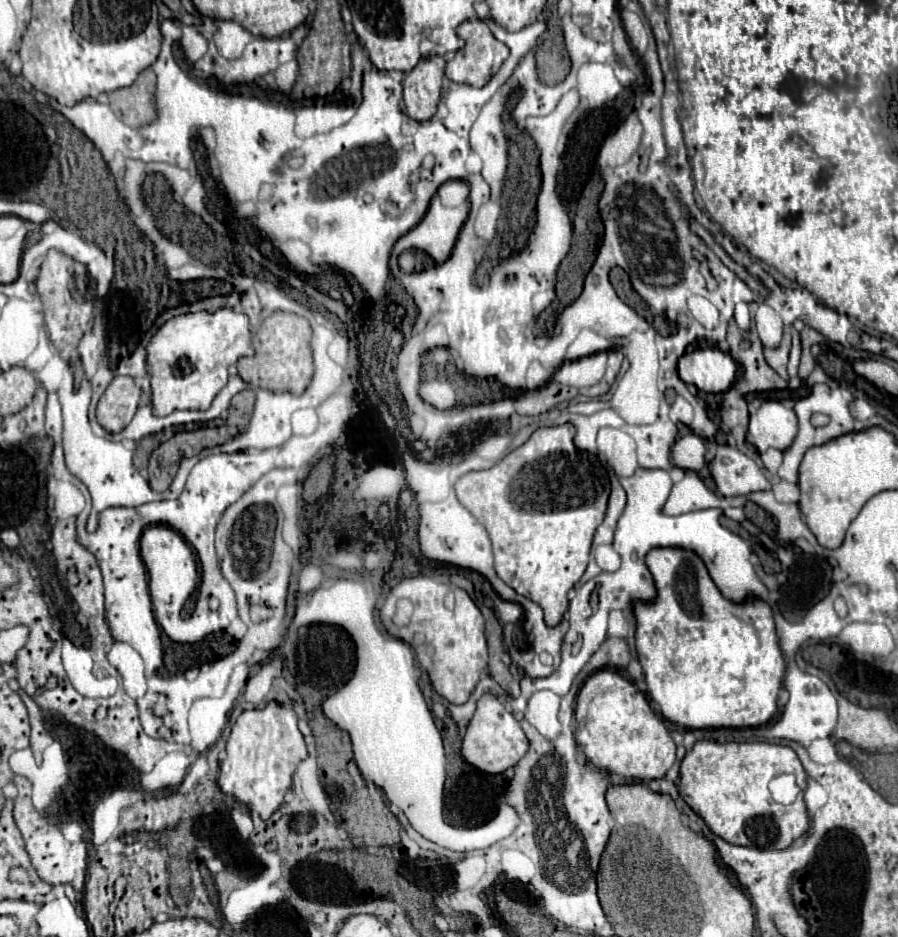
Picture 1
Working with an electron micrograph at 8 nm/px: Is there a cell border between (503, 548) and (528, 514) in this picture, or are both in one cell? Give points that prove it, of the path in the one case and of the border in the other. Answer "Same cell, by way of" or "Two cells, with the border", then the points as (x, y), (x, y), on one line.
Same cell, by way of (508, 550)

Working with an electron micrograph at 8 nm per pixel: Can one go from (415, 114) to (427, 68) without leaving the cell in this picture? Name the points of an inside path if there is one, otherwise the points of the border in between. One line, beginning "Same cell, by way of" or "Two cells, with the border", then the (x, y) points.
Same cell, by way of (434, 97)

